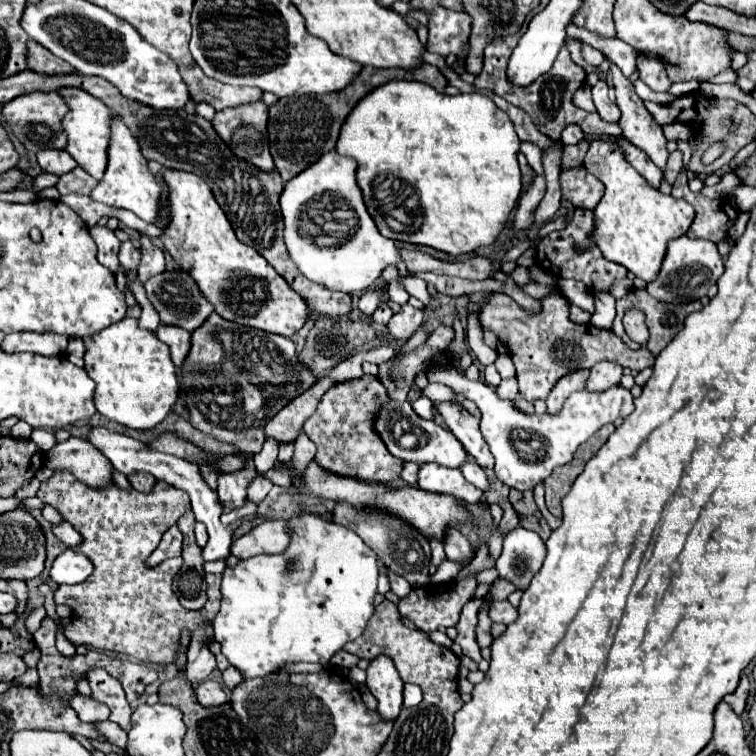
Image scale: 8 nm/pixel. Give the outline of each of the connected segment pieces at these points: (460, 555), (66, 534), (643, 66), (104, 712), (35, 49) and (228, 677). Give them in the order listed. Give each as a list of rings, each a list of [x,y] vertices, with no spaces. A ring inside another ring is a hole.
[[[457,529],[447,531],[447,539],[445,539],[443,545],[445,545],[445,553],[447,553],[449,561],[469,563],[473,559],[473,547],[471,547],[471,543]]]
[[[67,521],[53,523],[53,535],[59,541],[63,541],[67,547],[73,547],[73,545],[79,545],[81,543],[81,535],[73,529],[73,525],[67,525]]]
[[[639,55],[637,69],[639,69],[639,79],[645,85],[649,85],[651,91],[669,91],[671,81],[667,81],[667,73],[665,73],[665,67],[661,61]]]
[[[75,693],[69,699],[69,705],[77,711],[79,719],[85,723],[95,723],[95,721],[105,721],[109,719],[109,709],[103,703],[97,703],[91,697],[85,697],[81,693]]]
[[[27,41],[27,67],[45,73],[45,75],[55,75],[55,73],[75,73],[67,61],[59,61],[53,53],[47,53],[43,45],[35,45],[35,41]]]
[[[227,667],[227,669],[223,671],[223,681],[225,681],[225,685],[227,685],[229,689],[235,689],[235,687],[243,681],[243,677],[241,677],[241,673],[239,673],[235,667]]]

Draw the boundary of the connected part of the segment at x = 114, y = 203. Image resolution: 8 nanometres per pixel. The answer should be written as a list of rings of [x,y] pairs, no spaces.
[[[111,111],[111,141],[107,147],[107,169],[101,179],[101,183],[91,191],[91,199],[111,205],[111,207],[121,207],[133,211],[137,217],[141,217],[147,223],[157,221],[157,207],[159,207],[159,195],[161,195],[161,185],[157,179],[149,173],[147,169],[147,159],[141,155],[139,143],[123,125],[121,117],[115,117]]]

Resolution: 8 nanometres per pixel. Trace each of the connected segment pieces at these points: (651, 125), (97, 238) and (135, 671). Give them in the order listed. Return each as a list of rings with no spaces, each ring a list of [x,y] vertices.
[[[611,63],[609,73],[613,77],[613,89],[617,105],[621,109],[619,127],[623,131],[623,137],[631,141],[635,147],[643,149],[657,167],[665,169],[669,151],[665,147],[667,139],[663,135],[661,125],[647,113],[643,101],[635,93],[633,83],[627,77],[623,77],[623,73],[619,73],[619,67]]]
[[[95,225],[89,229],[95,245],[97,245],[97,259],[101,265],[109,267],[113,273],[117,273],[117,263],[115,263],[115,254],[118,254],[121,241],[115,236],[115,233],[107,227]]]
[[[119,659],[119,661],[107,661],[107,665],[103,665],[103,669],[121,681],[129,703],[135,701],[139,695],[143,695],[143,691],[149,683],[157,681],[157,671],[143,663],[131,663],[131,661]]]

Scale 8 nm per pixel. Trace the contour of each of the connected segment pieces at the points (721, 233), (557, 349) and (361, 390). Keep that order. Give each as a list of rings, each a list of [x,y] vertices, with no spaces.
[[[681,171],[681,175],[673,183],[673,195],[685,199],[695,209],[695,219],[687,231],[689,239],[709,239],[713,243],[727,239],[729,229],[739,215],[739,211],[729,201],[715,203],[705,199],[701,193],[691,193],[685,171]]]
[[[560,292],[539,299],[539,303],[541,311],[529,313],[523,307],[519,307],[509,295],[489,293],[479,315],[481,325],[487,331],[493,331],[497,339],[509,349],[509,355],[517,365],[519,393],[525,399],[529,401],[547,399],[551,387],[557,383],[559,377],[575,369],[591,369],[599,361],[615,361],[635,371],[653,367],[655,355],[647,347],[633,351],[613,331],[601,331],[591,323],[587,325],[573,323],[569,319],[569,301]]]
[[[363,375],[355,381],[333,385],[323,395],[317,413],[313,413],[313,417],[309,417],[309,421],[303,425],[309,439],[317,445],[317,463],[331,473],[365,481],[379,481],[389,485],[399,479],[403,461],[393,457],[383,445],[383,439],[375,433],[375,413],[379,413],[387,399],[387,389],[383,389],[383,383],[373,375]]]

